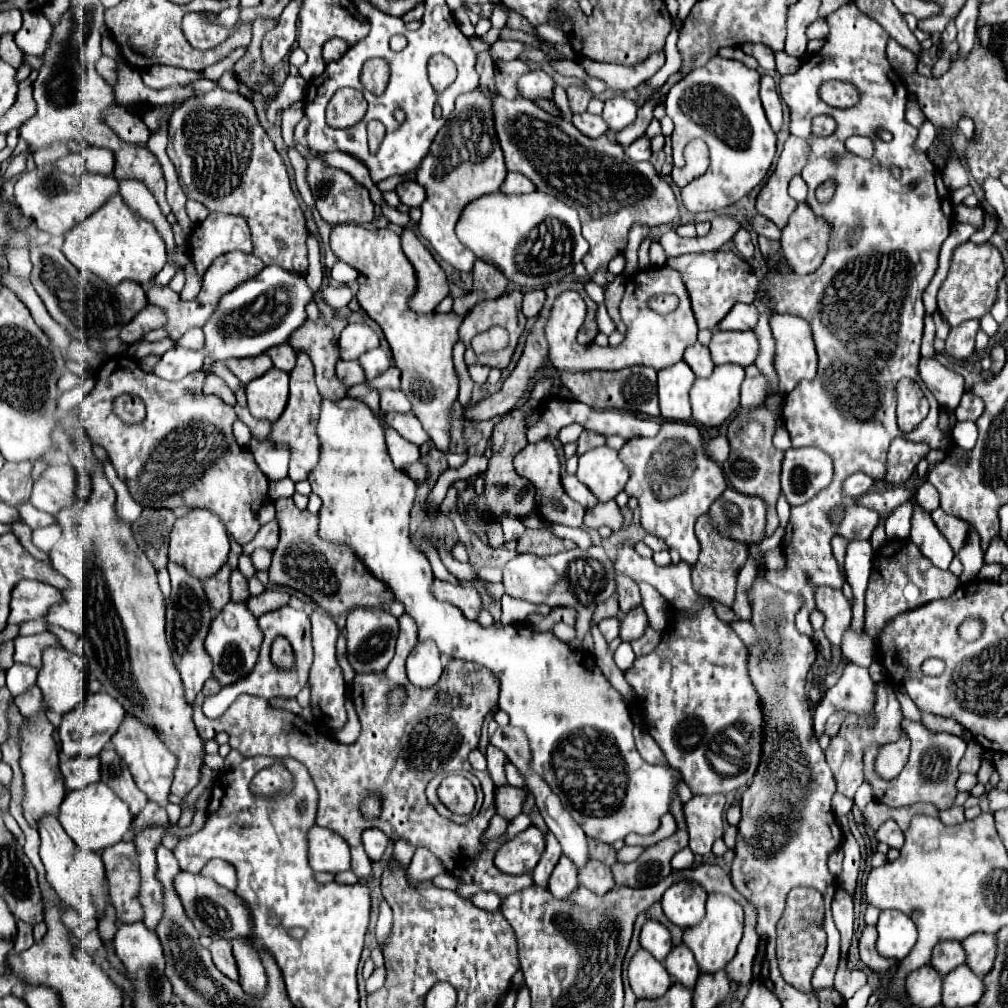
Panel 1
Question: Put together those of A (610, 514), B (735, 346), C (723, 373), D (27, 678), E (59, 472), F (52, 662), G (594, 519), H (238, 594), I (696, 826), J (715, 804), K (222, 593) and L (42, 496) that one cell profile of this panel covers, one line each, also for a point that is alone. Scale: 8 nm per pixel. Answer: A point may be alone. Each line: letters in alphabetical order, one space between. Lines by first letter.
A G
B
C
D
E L
F
H
I J
K

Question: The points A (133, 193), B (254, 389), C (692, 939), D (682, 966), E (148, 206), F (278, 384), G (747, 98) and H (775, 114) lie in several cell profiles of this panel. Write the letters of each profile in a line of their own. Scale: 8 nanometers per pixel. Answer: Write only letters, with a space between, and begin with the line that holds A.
A E
B F
C
D
G
H

